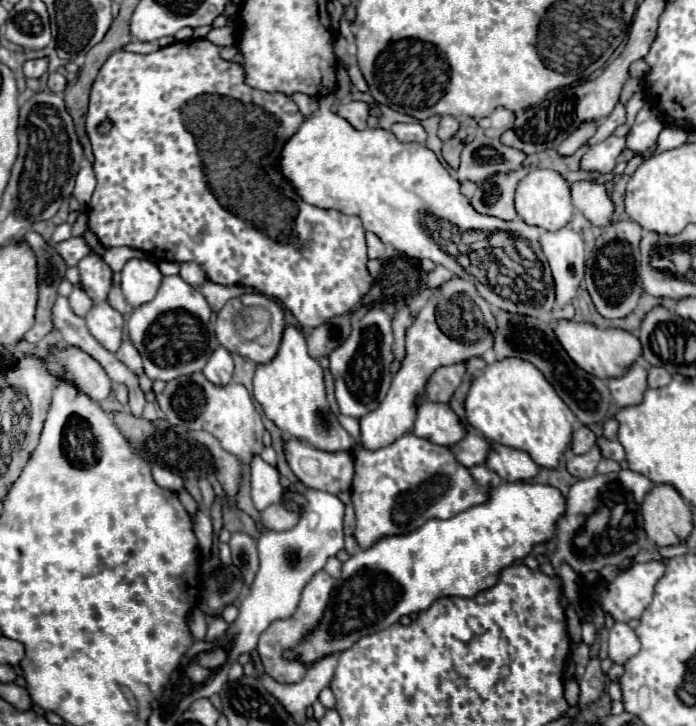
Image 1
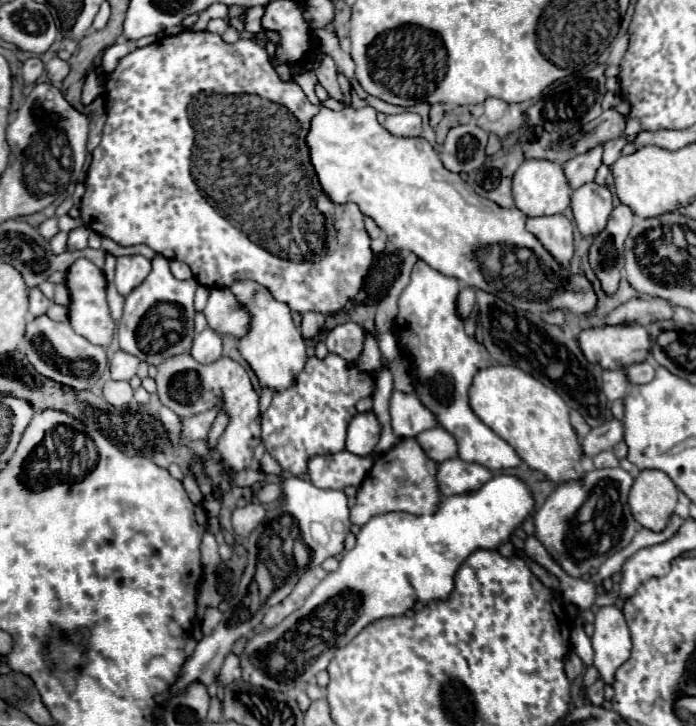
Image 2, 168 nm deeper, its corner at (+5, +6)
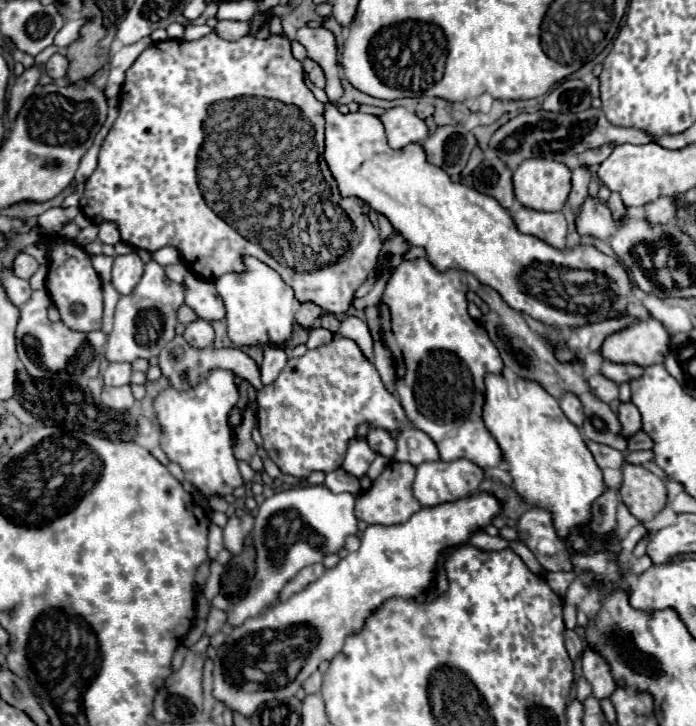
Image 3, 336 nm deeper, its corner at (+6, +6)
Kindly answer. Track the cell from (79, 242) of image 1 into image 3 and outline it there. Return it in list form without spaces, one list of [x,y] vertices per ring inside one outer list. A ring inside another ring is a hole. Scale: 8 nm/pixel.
[[[90,223],[86,229],[82,229],[82,231],[78,233],[76,243],[84,247],[84,245],[88,245],[88,243],[96,241],[96,239],[98,239],[98,225],[96,225],[96,223]]]

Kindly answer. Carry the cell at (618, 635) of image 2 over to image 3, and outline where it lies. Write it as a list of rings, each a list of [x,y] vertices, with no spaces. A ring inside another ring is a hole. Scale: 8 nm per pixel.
[[[586,649],[584,651],[584,657],[582,657],[582,671],[584,671],[584,677],[586,681],[592,685],[592,695],[596,699],[606,699],[612,695],[612,691],[616,689],[616,683],[610,675],[610,667],[608,663],[592,649]]]

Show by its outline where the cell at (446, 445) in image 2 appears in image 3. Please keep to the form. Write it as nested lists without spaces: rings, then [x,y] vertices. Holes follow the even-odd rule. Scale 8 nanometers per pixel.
[[[406,427],[400,431],[400,449],[398,449],[398,439],[396,439],[396,453],[392,455],[392,461],[402,461],[402,463],[412,463],[414,467],[424,463],[424,461],[438,461],[440,455],[436,451],[436,445],[428,435],[414,427]]]

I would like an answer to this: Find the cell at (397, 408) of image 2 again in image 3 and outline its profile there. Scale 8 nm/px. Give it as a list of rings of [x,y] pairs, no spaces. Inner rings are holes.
[[[336,335],[330,343],[316,349],[308,349],[298,359],[288,359],[274,383],[264,385],[258,393],[260,405],[260,433],[268,457],[280,467],[284,475],[306,477],[312,471],[334,471],[342,465],[348,441],[354,437],[356,425],[368,423],[386,431],[398,431],[406,425],[404,409],[396,395],[388,393],[376,367],[364,357],[360,347],[346,337]]]

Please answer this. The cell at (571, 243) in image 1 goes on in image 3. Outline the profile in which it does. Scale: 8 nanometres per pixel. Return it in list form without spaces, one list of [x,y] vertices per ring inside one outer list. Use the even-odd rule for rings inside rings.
[[[520,207],[518,211],[510,211],[520,233],[536,235],[552,247],[566,247],[566,219],[562,213],[544,213],[528,207]]]

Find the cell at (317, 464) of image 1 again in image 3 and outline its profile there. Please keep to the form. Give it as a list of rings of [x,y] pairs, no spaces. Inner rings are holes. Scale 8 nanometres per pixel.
[[[336,469],[336,471],[328,473],[328,475],[326,475],[326,481],[324,481],[324,485],[326,485],[328,489],[332,489],[334,493],[348,491],[348,493],[354,493],[354,495],[358,495],[358,493],[362,491],[360,479],[356,479],[356,477],[352,477],[352,475],[344,473],[342,469]]]

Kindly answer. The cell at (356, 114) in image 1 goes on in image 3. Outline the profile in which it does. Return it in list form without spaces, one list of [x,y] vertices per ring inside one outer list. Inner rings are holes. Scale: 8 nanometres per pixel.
[[[304,59],[302,63],[304,63],[304,71],[308,73],[308,79],[310,79],[310,81],[312,81],[316,87],[324,89],[326,79],[324,79],[324,71],[322,71],[322,67],[320,67],[318,63],[314,63],[312,59]],[[308,67],[310,67],[310,69],[308,69]]]

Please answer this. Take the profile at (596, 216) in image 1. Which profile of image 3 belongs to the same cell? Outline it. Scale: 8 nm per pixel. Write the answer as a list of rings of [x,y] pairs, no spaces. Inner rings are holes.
[[[588,197],[584,201],[584,205],[578,211],[578,219],[576,219],[576,229],[582,235],[592,235],[598,239],[608,239],[610,235],[614,235],[618,231],[618,227],[622,225],[622,219],[614,219],[612,213],[608,211],[608,207],[604,203],[600,203],[598,199]]]

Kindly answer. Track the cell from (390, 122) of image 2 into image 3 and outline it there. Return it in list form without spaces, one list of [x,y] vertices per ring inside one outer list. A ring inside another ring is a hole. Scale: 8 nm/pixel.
[[[404,107],[388,109],[384,115],[380,115],[380,121],[386,129],[386,137],[392,149],[402,149],[408,143],[420,143],[428,137],[428,127],[424,119],[416,117]]]

